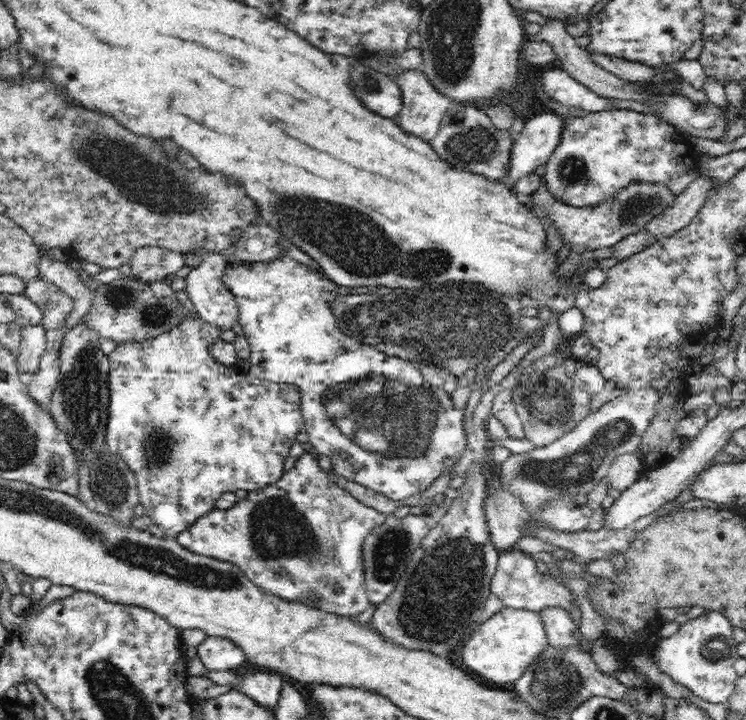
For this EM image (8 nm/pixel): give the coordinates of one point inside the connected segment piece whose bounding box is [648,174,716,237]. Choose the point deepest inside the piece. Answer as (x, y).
(688, 202)

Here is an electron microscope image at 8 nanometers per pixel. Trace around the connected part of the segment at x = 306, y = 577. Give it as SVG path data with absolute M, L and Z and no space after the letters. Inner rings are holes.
M304 453L296 465L274 485L250 491L228 509L215 509L185 530L178 540L192 552L235 564L248 579L282 598L342 616L358 616L371 604L365 588L365 540L374 529L386 524L388 515L357 500L345 488L331 483L327 472L310 454Z

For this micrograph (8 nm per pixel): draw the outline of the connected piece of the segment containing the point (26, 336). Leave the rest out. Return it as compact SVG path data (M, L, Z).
M24 324L21 327L21 342L19 352L16 355L19 362L19 370L30 370L39 368L42 355L45 353L47 345L46 329L38 324Z

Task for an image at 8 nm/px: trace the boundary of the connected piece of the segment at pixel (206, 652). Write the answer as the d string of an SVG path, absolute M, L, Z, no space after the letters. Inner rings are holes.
M208 637L197 648L197 655L208 670L236 670L245 660L245 654L230 639Z

